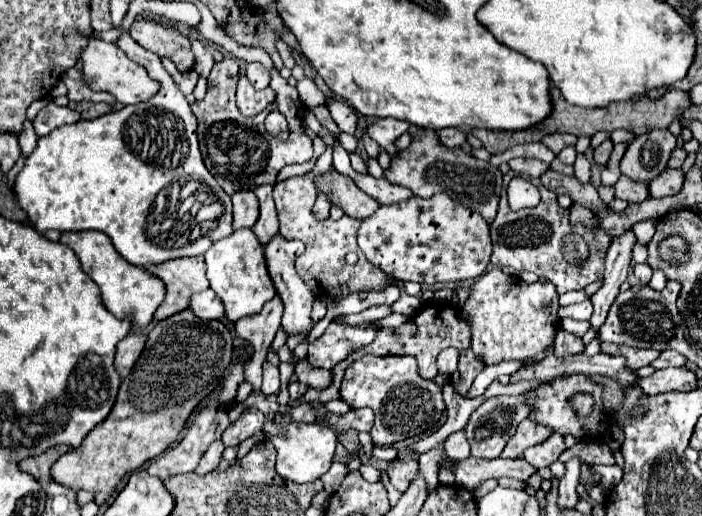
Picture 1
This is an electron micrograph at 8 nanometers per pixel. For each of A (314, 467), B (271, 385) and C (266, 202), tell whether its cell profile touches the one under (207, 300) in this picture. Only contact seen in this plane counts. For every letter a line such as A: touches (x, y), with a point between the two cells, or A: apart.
A: apart
B: apart
C: apart

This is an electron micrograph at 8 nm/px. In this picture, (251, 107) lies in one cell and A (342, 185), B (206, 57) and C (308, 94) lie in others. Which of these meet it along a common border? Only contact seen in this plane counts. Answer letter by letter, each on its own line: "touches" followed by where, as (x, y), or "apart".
A: apart
B: apart
C: apart

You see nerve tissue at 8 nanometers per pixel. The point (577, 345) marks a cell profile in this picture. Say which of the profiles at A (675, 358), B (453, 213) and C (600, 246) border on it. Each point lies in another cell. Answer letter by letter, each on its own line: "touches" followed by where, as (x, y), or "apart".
A: apart
B: apart
C: apart

